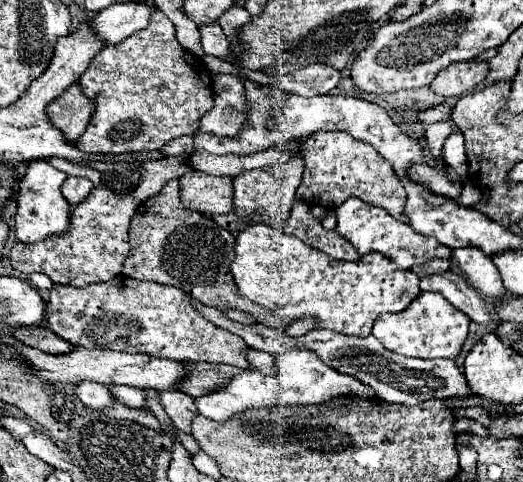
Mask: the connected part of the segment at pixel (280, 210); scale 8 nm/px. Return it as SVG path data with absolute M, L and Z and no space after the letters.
M291 151L291 157L283 165L267 165L263 169L253 169L251 173L241 173L233 179L235 187L235 213L241 217L251 217L253 221L281 229L281 223L289 217L291 205L295 201L295 191L303 175L303 157L299 151Z

